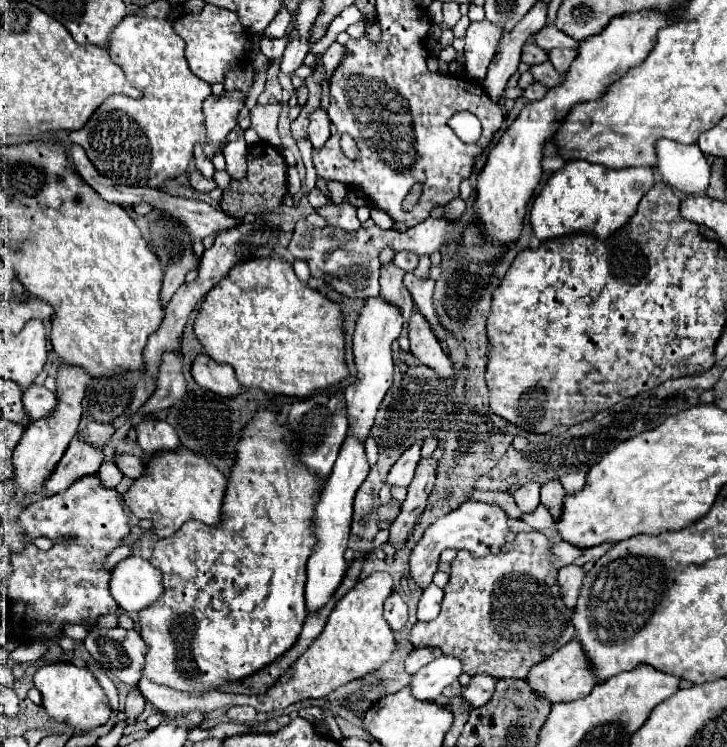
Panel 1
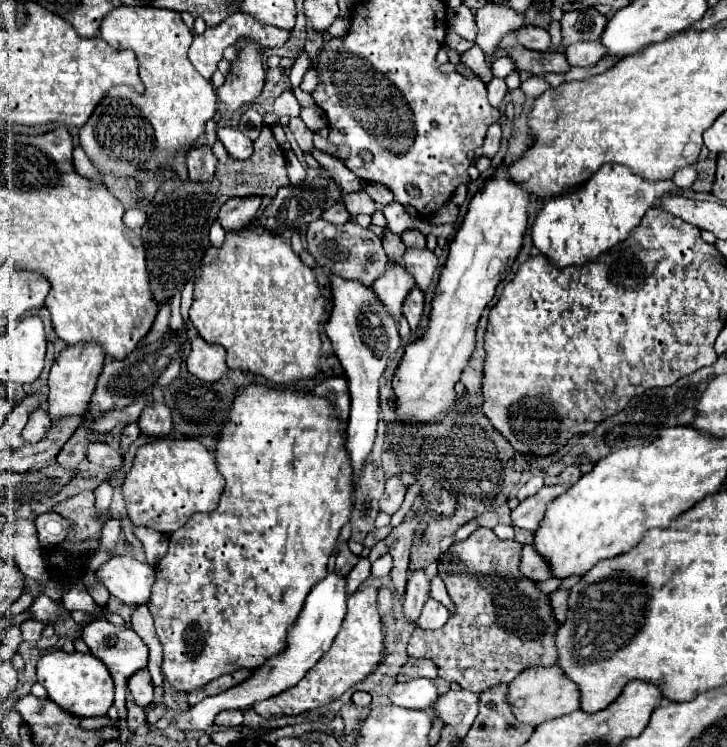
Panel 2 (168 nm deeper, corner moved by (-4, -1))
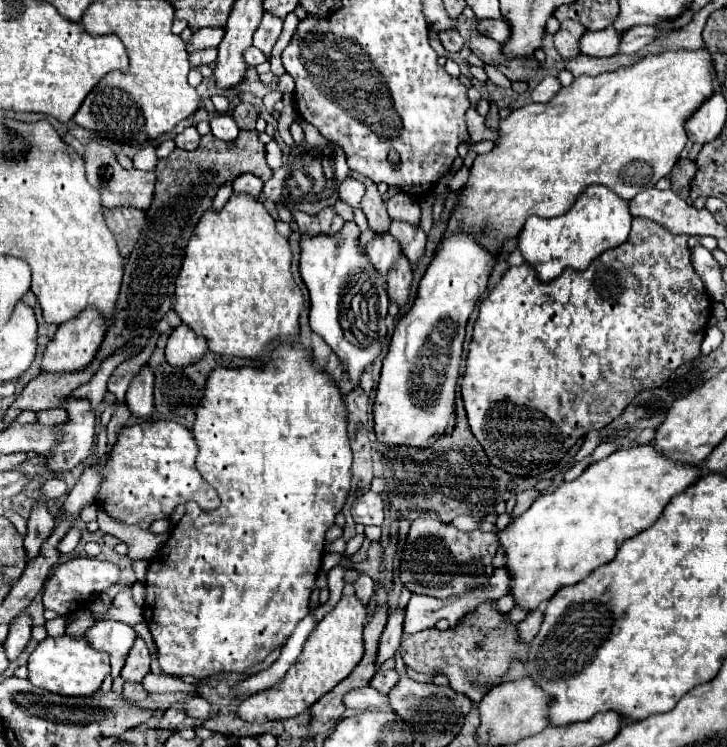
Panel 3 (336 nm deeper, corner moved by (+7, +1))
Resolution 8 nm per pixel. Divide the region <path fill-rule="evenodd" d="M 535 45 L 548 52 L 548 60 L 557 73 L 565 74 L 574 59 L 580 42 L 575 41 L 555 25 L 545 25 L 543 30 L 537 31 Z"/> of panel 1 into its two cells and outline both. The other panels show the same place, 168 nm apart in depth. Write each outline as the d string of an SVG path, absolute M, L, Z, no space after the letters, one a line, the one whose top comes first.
M545 25L543 30L537 31L535 39L535 45L538 45L546 52L552 51L552 49L565 48L577 51L580 48L580 42L560 31L555 25Z
M552 49L548 52L548 60L552 63L557 73L565 74L574 59L577 57L577 51L568 49Z

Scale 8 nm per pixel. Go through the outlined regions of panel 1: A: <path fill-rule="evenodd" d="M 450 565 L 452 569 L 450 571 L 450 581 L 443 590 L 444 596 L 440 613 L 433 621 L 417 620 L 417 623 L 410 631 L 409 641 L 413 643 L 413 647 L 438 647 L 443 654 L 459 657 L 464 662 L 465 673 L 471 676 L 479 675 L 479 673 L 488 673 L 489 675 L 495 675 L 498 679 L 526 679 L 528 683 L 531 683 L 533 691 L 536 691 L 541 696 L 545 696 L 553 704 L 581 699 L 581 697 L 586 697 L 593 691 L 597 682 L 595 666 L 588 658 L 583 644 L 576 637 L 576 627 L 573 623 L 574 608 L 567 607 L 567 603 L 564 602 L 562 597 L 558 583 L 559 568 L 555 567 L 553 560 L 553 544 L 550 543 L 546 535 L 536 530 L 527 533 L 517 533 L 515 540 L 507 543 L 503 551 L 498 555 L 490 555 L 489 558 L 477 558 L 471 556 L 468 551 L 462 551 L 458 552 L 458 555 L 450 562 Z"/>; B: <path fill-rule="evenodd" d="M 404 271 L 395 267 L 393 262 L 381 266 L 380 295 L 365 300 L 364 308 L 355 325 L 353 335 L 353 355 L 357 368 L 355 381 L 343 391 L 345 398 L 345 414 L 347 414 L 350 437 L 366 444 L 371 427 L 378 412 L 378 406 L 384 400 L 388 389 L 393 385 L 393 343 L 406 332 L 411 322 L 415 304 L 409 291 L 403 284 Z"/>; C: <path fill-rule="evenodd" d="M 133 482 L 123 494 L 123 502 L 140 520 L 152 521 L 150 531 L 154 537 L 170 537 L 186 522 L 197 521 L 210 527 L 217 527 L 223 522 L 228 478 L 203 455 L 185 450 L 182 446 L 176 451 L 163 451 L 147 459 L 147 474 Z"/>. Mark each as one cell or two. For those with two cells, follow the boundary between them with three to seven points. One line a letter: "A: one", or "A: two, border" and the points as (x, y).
A: two, border (575, 637), (572, 637), (558, 650), (538, 662), (527, 673), (526, 678)
B: two, border (379, 297), (396, 308), (404, 330)
C: one

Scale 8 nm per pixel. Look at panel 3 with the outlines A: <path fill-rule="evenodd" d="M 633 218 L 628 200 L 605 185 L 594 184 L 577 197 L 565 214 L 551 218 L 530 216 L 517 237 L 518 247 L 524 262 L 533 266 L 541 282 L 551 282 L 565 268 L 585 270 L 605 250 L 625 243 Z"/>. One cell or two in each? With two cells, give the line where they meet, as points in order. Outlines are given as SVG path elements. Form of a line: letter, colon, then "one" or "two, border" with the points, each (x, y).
A: one

